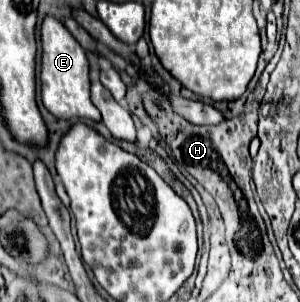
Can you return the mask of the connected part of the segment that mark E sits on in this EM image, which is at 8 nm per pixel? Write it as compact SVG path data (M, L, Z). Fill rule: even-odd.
M47 16L41 28L41 40L43 40L43 58L41 58L41 100L45 108L63 120L69 118L87 118L93 122L101 122L99 110L93 106L89 98L89 60L85 56L85 50L81 44L67 32L61 20Z

